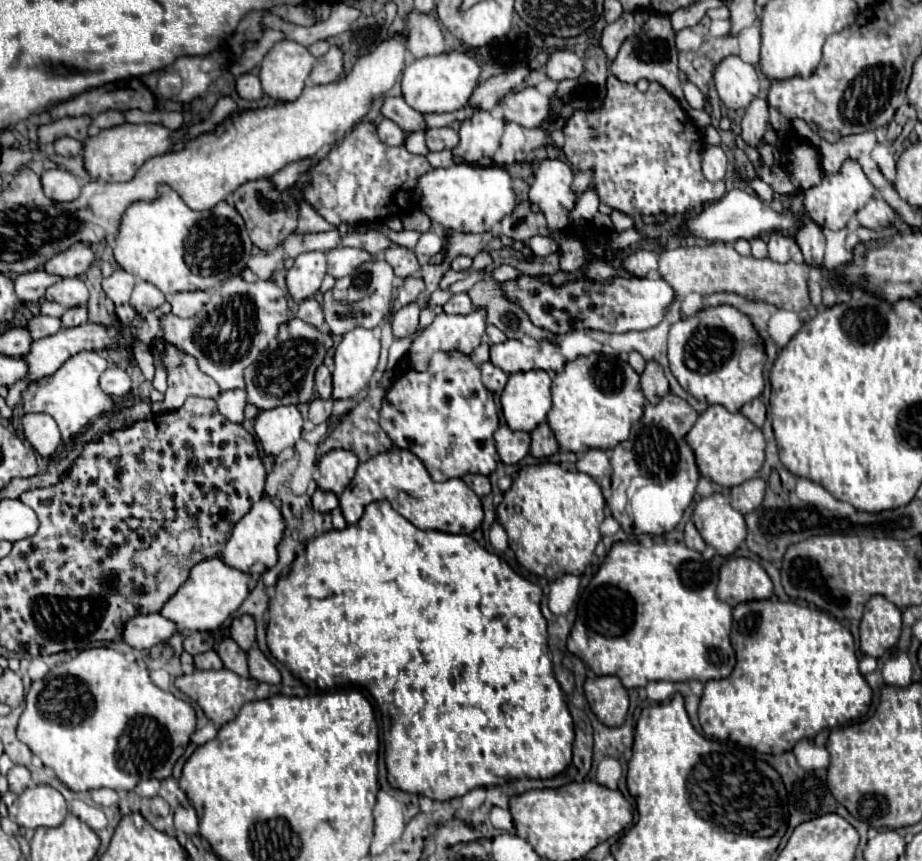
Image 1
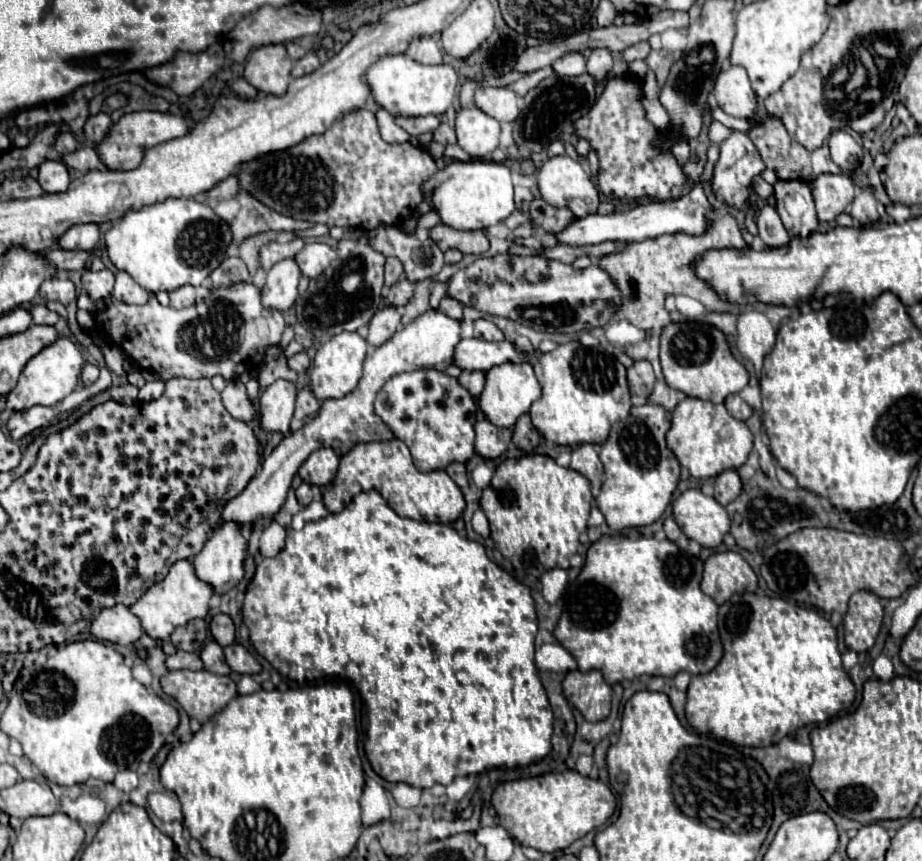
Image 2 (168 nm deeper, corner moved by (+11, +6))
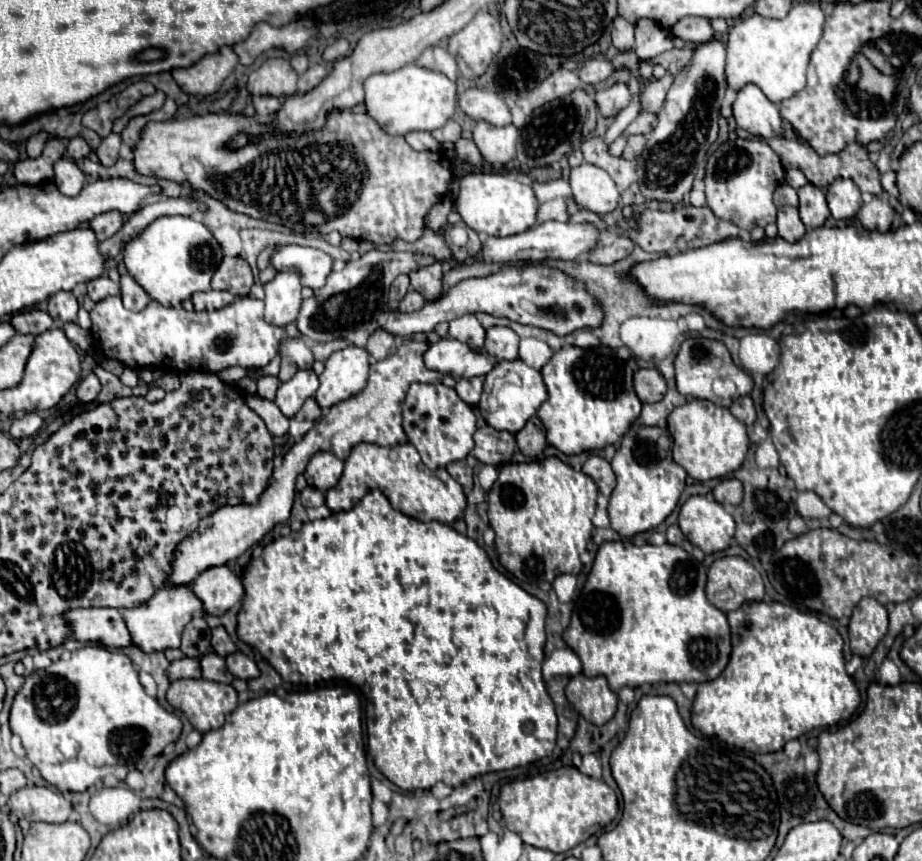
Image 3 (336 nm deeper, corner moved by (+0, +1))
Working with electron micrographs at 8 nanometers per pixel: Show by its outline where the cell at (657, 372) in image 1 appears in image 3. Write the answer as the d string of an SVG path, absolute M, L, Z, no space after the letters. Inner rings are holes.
M656 368L634 374L634 390L642 402L658 402L666 394L666 382Z

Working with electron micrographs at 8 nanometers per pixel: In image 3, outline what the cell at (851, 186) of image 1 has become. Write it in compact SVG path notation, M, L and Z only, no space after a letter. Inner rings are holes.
M836 178L836 182L830 184L830 188L826 190L826 200L836 220L856 216L856 212L862 206L862 196L858 186L846 178Z

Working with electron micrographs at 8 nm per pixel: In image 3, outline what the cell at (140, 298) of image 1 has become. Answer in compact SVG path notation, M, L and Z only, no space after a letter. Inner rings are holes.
M124 274L120 278L120 290L122 290L122 300L124 300L124 308L140 312L150 304L150 296L146 294L146 290L128 274Z

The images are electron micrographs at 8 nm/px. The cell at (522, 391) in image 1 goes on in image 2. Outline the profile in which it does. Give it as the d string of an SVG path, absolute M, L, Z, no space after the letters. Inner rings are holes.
M505 363L485 373L485 389L479 395L479 407L497 427L513 427L519 415L527 413L531 403L541 397L541 385L529 363Z

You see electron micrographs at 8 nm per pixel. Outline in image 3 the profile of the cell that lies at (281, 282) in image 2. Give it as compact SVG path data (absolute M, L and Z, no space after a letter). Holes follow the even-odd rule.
M278 272L266 290L264 318L276 326L288 326L296 320L302 304L302 284L296 272Z

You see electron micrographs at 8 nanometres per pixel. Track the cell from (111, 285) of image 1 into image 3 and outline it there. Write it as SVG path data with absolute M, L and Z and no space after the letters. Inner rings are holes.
M102 274L100 278L94 278L90 280L88 284L88 296L98 302L98 300L104 300L108 296L120 296L120 286L116 282L112 282L106 274Z

